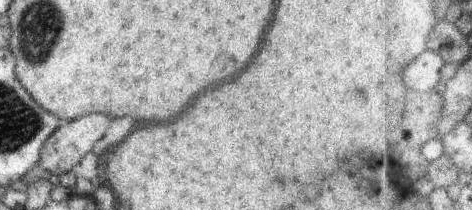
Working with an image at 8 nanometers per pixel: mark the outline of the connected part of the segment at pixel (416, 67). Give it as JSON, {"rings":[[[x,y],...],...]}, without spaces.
{"rings":[[[426,51],[422,59],[416,59],[408,69],[406,69],[406,83],[408,87],[416,91],[426,92],[435,90],[442,81],[442,69],[446,61],[440,53],[436,51]]]}

